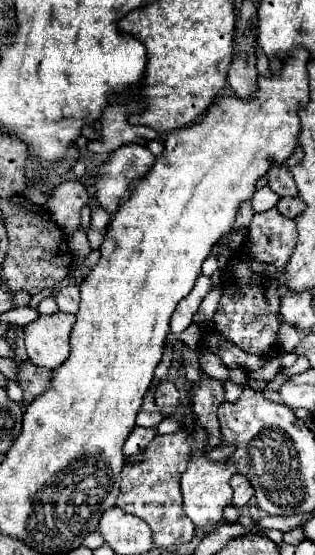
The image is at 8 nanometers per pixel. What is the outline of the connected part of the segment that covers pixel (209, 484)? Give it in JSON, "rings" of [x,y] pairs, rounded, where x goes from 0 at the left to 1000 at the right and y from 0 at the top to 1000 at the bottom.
{"rings":[[[613,811],[594,847],[575,854],[575,886],[581,886],[581,919],[613,937],[619,951],[663,955],[708,937],[708,915],[733,908],[740,879],[727,876],[733,858],[752,854],[746,832],[702,829],[676,832],[644,811]]]}

